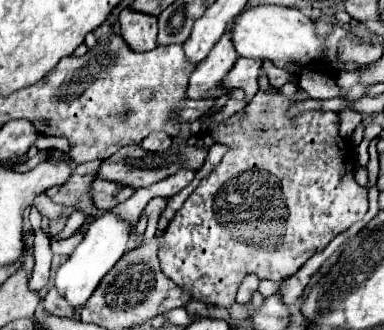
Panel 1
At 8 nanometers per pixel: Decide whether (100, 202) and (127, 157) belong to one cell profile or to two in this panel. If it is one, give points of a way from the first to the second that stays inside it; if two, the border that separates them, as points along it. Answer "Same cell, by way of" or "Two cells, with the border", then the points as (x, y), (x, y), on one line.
Two cells, with the border (95, 177), (101, 178), (102, 180), (114, 181), (116, 184), (129, 185), (129, 187), (133, 188), (135, 191)

